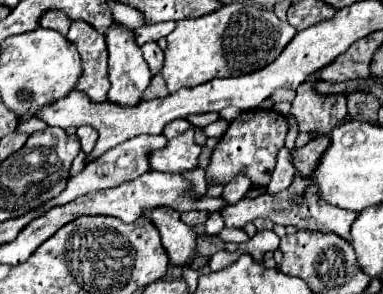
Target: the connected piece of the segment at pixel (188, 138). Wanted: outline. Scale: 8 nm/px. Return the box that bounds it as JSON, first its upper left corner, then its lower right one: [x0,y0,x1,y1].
[148,126,200,172]

